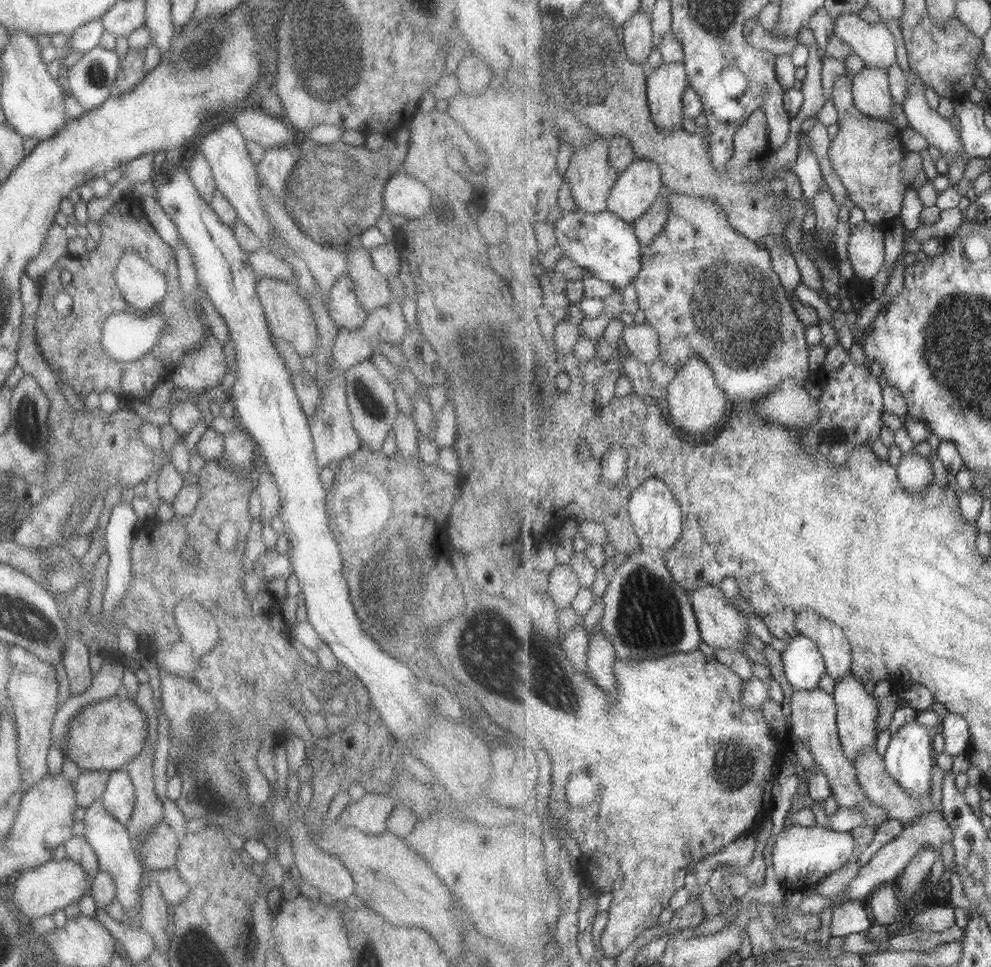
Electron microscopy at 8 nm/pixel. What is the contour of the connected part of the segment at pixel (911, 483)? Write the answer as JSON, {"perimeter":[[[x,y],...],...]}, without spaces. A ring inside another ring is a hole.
{"perimeter":[[[907,451],[896,467],[901,486],[915,494],[924,493],[935,481],[931,462],[916,451]]]}

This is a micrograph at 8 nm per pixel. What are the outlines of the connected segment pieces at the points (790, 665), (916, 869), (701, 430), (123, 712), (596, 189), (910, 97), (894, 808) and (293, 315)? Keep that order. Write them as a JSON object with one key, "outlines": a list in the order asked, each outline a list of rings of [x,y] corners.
{"outlines":[[[[802,635],[790,640],[782,659],[786,677],[794,690],[820,688],[823,676],[828,673],[821,648],[811,638]]],[[[925,849],[921,854],[915,856],[902,872],[899,884],[898,901],[906,910],[915,901],[921,882],[925,880],[925,876],[929,874],[933,864],[941,858],[941,852],[937,849]]],[[[699,355],[692,356],[691,360],[678,370],[677,376],[674,378],[674,381],[667,386],[667,397],[668,410],[671,413],[672,421],[679,426],[680,429],[688,430],[689,433],[693,434],[695,438],[699,436],[699,439],[702,438],[703,434],[707,432],[720,431],[719,426],[723,424],[721,418],[725,420],[725,412],[727,412],[727,406],[729,403],[734,403],[730,400],[726,392],[719,388],[718,382],[716,381],[716,374],[711,369],[711,366],[703,360],[703,357]]],[[[122,694],[113,695],[75,712],[67,725],[68,758],[83,771],[111,773],[124,769],[144,749],[147,734],[145,714]]],[[[596,135],[594,139],[593,144],[573,153],[570,163],[556,171],[563,175],[566,182],[571,183],[571,192],[578,208],[597,214],[608,210],[608,198],[620,172],[610,162],[608,138]]],[[[912,70],[908,72],[907,81],[909,81],[909,92],[902,104],[902,109],[906,114],[908,126],[921,134],[930,147],[939,149],[947,163],[960,153],[959,158],[967,164],[969,159],[966,158],[959,139],[959,128],[953,128],[949,120],[943,118],[937,110],[933,110],[927,104],[925,90]]],[[[875,749],[865,751],[851,761],[854,763],[860,787],[865,791],[867,798],[883,807],[888,812],[889,818],[897,819],[904,826],[909,826],[914,825],[924,814],[933,812],[933,800],[929,797],[930,794],[924,798],[913,798],[910,792],[887,772],[884,756],[878,754]]],[[[268,276],[256,279],[255,292],[260,302],[270,336],[275,340],[283,340],[294,348],[293,352],[300,359],[312,355],[316,348],[317,336],[316,326],[312,317],[311,309],[304,297],[299,297],[295,291],[289,287],[290,282],[273,280]]]]}

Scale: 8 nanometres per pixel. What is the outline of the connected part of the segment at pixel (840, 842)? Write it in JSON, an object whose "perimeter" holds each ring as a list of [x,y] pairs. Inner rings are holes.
{"perimeter":[[[791,825],[783,829],[771,848],[774,876],[786,893],[806,892],[805,889],[819,884],[829,873],[841,870],[855,854],[857,840],[851,832],[835,832],[820,826]]]}

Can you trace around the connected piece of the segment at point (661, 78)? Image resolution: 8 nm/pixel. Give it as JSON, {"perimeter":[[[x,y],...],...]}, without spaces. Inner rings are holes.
{"perimeter":[[[663,62],[650,71],[647,78],[647,97],[653,122],[663,133],[682,126],[685,119],[683,96],[691,87],[686,65],[680,62]]]}

